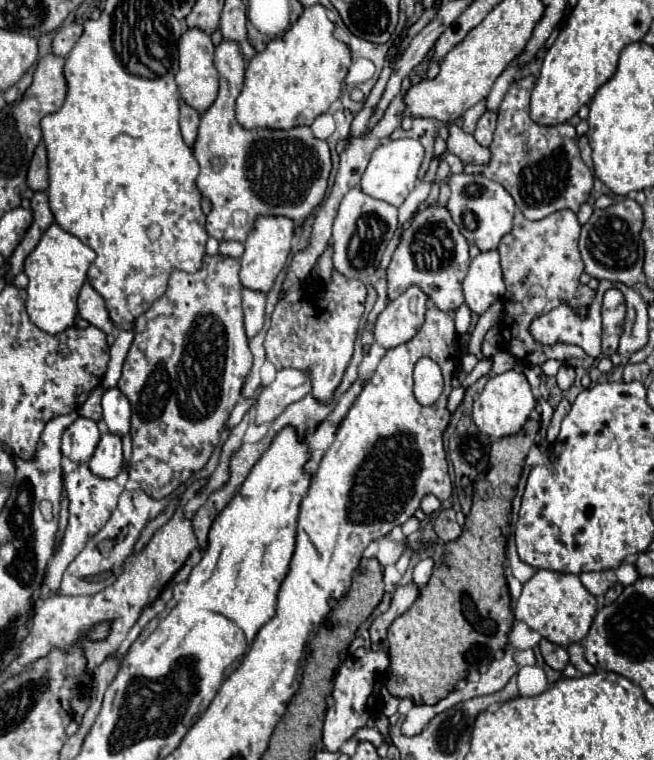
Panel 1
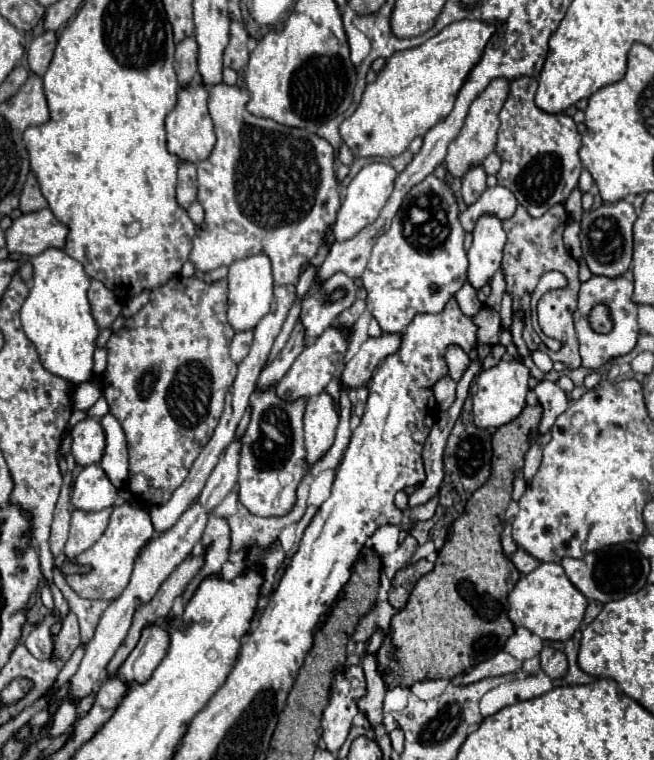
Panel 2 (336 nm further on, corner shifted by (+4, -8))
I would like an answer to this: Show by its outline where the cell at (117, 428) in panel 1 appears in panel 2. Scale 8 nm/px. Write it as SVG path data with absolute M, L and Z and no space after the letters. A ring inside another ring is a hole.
M104 415L100 419L104 431L106 431L106 451L100 461L100 467L104 469L106 477L122 489L128 479L128 451L126 451L126 437L120 427L120 423L114 419L114 415Z

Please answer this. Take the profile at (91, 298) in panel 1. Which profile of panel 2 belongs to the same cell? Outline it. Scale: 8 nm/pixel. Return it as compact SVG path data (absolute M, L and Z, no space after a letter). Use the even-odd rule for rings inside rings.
M94 279L90 289L88 289L88 301L90 301L90 307L92 307L92 315L94 315L100 329L110 327L112 321L122 311L122 305L116 301L114 293L110 289L106 289L106 285L98 279Z

